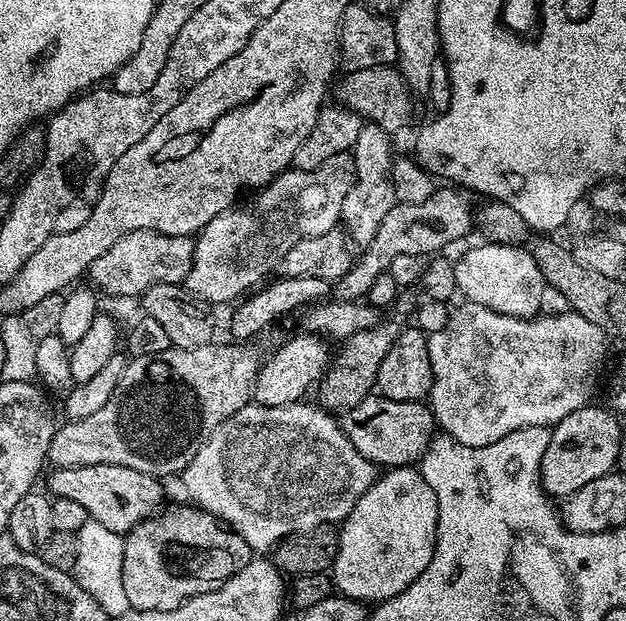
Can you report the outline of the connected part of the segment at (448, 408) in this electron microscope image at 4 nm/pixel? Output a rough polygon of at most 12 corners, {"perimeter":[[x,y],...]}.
{"perimeter":[[465,301],[428,334],[437,427],[485,446],[589,405],[609,335]]}

